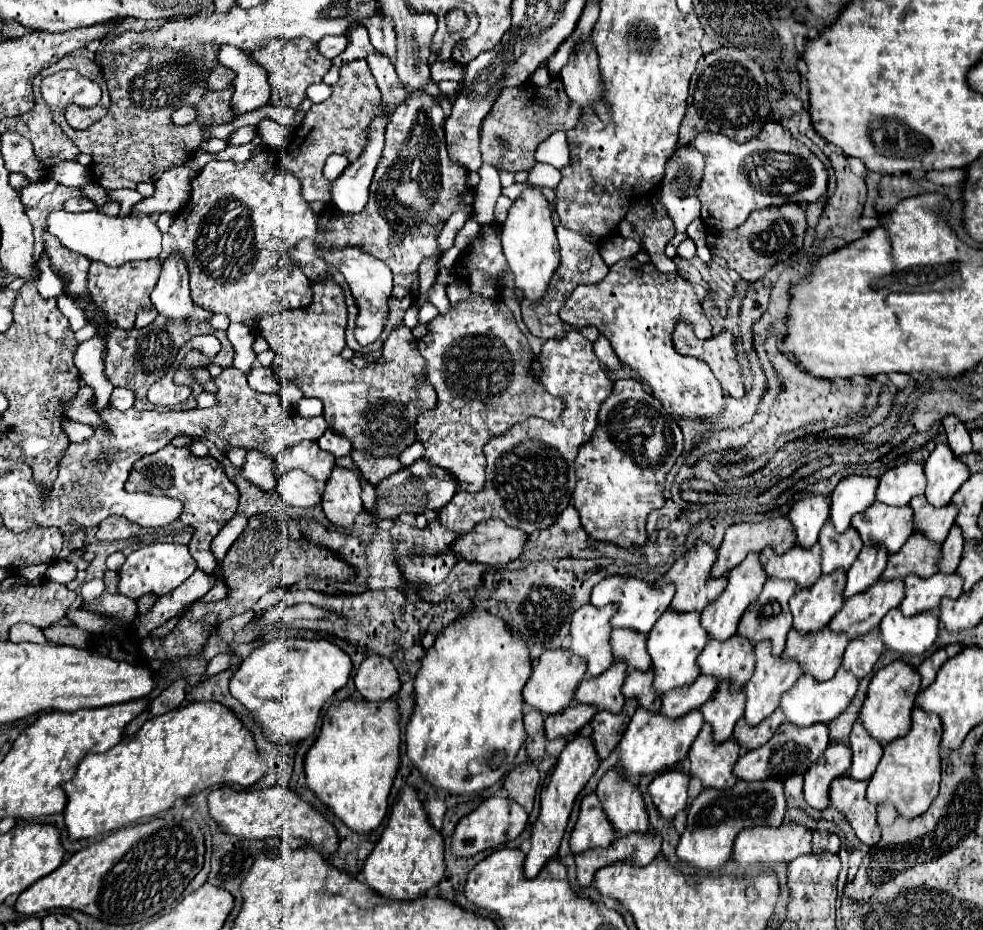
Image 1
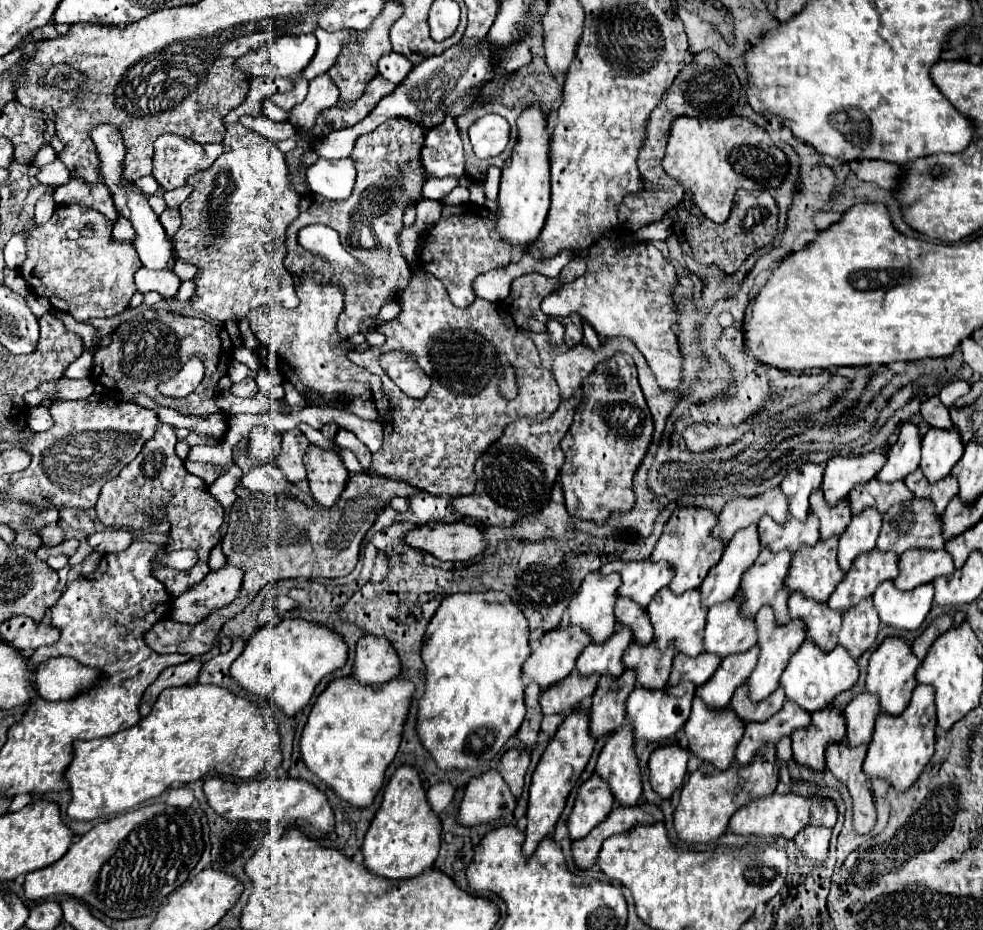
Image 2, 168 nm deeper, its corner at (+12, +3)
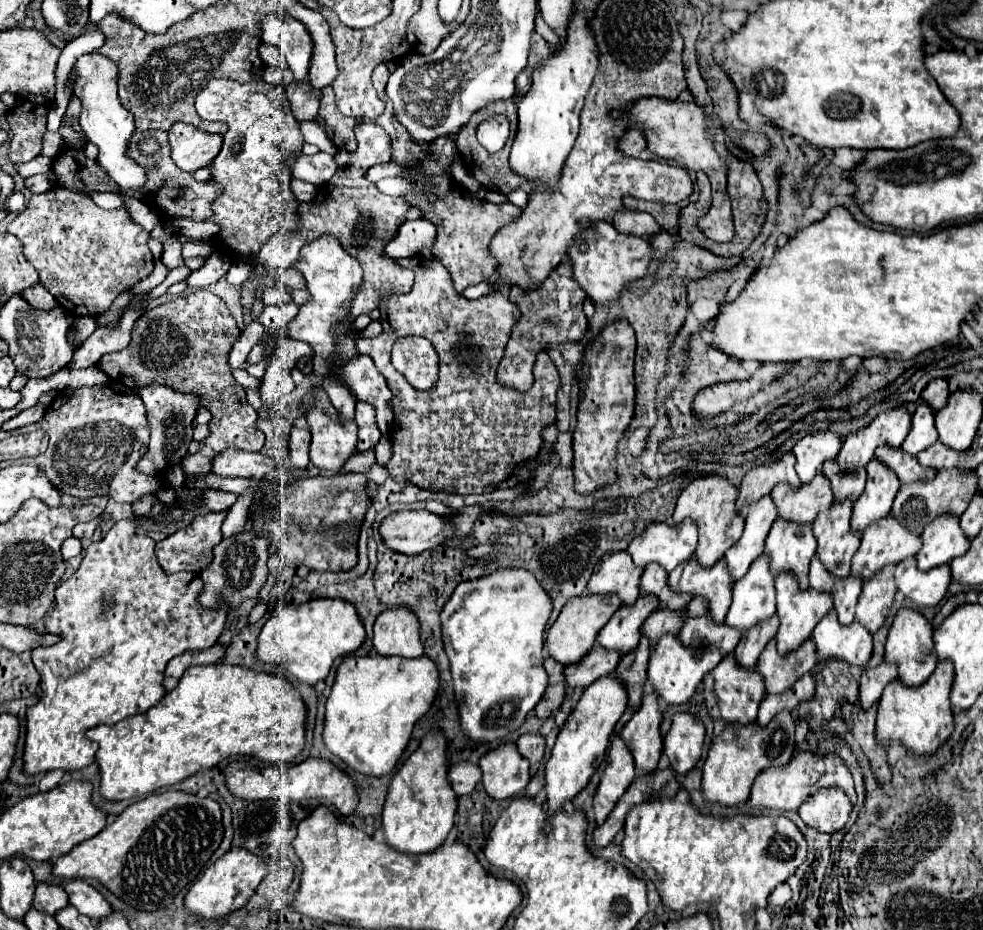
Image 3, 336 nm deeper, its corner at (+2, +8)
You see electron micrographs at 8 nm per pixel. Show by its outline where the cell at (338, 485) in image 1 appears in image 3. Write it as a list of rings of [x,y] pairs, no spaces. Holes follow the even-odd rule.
[[[317,392],[317,404],[313,410],[307,412],[307,422],[311,426],[311,462],[319,468],[319,470],[327,470],[331,474],[341,474],[345,462],[353,456],[355,448],[357,448],[357,428],[353,420],[343,420],[339,418],[337,410],[333,408],[331,400],[327,398],[327,394]]]

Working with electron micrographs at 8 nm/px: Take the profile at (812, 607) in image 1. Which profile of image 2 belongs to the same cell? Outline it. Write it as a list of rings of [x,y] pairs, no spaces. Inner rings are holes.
[[[837,537],[817,541],[809,549],[801,549],[791,559],[791,569],[787,575],[789,591],[801,591],[815,601],[827,601],[837,583],[843,579],[841,567],[837,563]]]

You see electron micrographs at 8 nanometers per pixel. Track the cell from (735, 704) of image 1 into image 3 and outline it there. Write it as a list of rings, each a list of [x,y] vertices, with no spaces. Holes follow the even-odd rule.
[[[773,616],[771,620],[767,620],[767,624],[761,624],[759,628],[755,628],[755,632],[749,632],[747,636],[741,636],[737,648],[735,648],[735,660],[741,668],[755,668],[761,652],[765,650],[765,646],[769,644],[771,638],[775,638],[775,632],[779,628],[779,618]]]

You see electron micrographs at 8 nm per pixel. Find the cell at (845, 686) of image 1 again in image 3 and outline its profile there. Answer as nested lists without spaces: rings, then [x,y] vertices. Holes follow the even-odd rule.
[[[829,612],[813,630],[817,662],[843,660],[853,668],[863,668],[871,658],[871,634],[859,622],[841,626],[835,612]]]

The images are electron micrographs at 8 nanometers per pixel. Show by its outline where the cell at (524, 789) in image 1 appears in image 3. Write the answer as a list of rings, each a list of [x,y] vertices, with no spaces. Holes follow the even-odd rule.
[[[525,734],[517,740],[517,750],[525,760],[529,760],[531,776],[533,776],[543,760],[543,754],[545,754],[545,740],[537,734]]]

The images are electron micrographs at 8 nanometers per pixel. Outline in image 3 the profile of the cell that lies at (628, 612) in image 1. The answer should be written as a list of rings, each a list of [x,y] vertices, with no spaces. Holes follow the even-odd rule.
[[[653,524],[653,528],[647,528],[643,536],[637,536],[629,544],[627,552],[639,568],[645,568],[655,562],[665,572],[673,572],[681,562],[691,558],[695,548],[695,524],[683,524],[679,528],[671,524]]]

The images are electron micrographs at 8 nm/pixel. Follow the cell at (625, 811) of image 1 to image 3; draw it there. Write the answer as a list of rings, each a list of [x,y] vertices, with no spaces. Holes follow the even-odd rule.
[[[655,694],[643,696],[641,708],[633,714],[633,718],[623,726],[621,740],[631,750],[635,768],[641,774],[651,774],[657,770],[657,762],[663,750],[663,740],[659,734],[661,714],[657,706],[659,698]]]

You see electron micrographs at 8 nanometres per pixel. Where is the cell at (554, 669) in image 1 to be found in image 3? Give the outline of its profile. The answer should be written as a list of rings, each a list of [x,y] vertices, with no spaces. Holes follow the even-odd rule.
[[[583,596],[579,600],[571,600],[571,604],[565,604],[557,622],[547,632],[549,656],[563,666],[577,664],[579,660],[583,660],[583,656],[587,656],[587,652],[593,648],[597,632],[609,622],[609,618],[617,610],[619,610],[619,600],[615,600],[615,596],[611,598],[609,596]]]

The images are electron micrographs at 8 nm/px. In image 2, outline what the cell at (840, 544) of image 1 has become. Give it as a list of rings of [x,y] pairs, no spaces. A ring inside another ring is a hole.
[[[817,489],[817,493],[813,493],[813,497],[811,497],[811,511],[815,515],[819,515],[819,519],[821,519],[821,537],[841,535],[851,521],[849,499],[845,499],[841,505],[833,505],[833,509],[829,509],[829,505],[825,505],[825,497],[821,497],[821,489]]]

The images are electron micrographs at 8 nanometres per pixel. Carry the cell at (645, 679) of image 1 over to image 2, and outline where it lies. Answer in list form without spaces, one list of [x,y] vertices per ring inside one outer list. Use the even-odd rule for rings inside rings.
[[[653,641],[649,645],[629,645],[623,655],[623,663],[627,669],[635,669],[637,685],[647,689],[661,689],[671,673],[673,649],[669,653],[661,653],[661,649],[653,649]]]

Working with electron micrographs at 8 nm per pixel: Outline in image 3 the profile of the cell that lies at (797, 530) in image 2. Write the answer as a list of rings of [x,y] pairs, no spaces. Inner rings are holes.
[[[815,476],[815,480],[811,484],[807,484],[807,488],[787,488],[787,484],[779,484],[779,488],[773,488],[771,490],[771,498],[777,506],[777,512],[779,512],[779,518],[781,520],[789,520],[789,522],[795,522],[795,524],[813,524],[821,512],[821,508],[827,504],[827,508],[831,506],[833,502],[833,494],[831,494],[831,484],[827,484],[827,478],[821,476]]]

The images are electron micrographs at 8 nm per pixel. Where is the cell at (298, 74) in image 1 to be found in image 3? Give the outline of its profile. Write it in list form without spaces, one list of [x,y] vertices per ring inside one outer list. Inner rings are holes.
[[[293,82],[287,86],[287,98],[291,112],[297,120],[313,120],[319,110],[319,98],[313,96],[313,86],[309,82]]]

